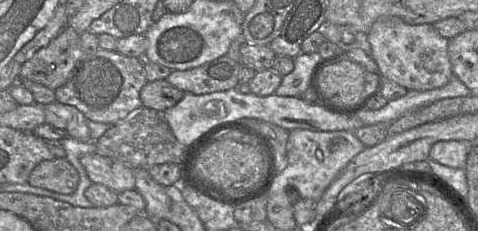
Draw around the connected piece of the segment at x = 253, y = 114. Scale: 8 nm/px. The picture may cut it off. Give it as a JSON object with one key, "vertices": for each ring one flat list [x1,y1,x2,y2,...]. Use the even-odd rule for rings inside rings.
{"vertices":[[237,88,200,95,185,93,177,104,164,111,164,117,176,139,185,147,214,127,246,122,244,118,267,121,288,131,309,129,355,132,362,126,366,126,359,120,357,114,354,116,336,114,326,110,318,102,308,103,301,97,278,96,276,94,258,96,253,93,242,93]]}

